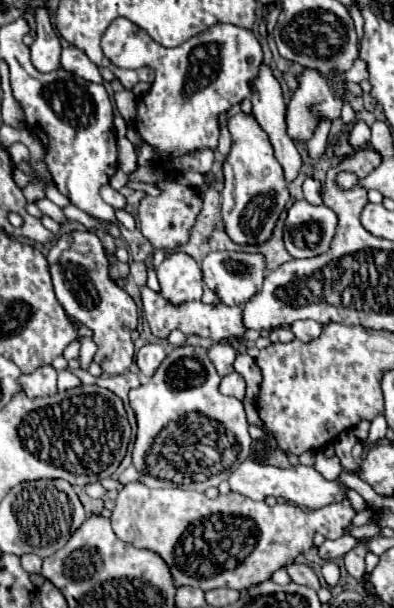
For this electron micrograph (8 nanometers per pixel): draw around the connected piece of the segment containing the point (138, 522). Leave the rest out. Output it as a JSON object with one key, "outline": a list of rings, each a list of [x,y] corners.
{"outline":[[[129,483],[117,495],[111,525],[119,539],[159,553],[169,565],[177,587],[187,585],[209,591],[227,585],[243,591],[267,581],[273,571],[307,553],[315,533],[327,539],[347,535],[355,515],[357,511],[345,499],[315,511],[303,511],[291,503],[271,507],[265,501],[253,501],[233,491],[209,499],[205,493],[191,489],[151,489],[143,483]]]}

